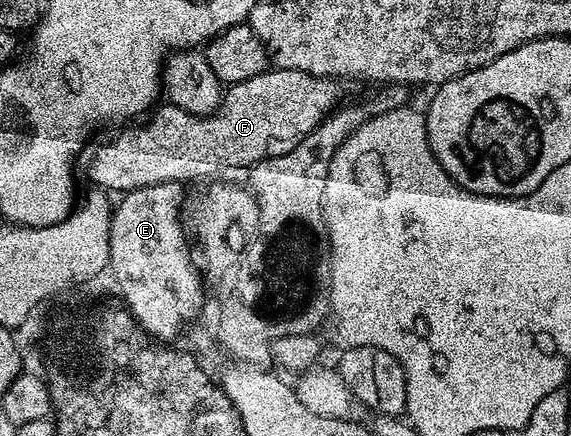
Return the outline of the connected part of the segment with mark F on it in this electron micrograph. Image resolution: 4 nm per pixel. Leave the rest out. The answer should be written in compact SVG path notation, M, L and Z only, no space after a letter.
M275 67L253 79L245 79L230 86L226 90L225 100L214 115L189 113L165 105L145 125L127 131L120 130L119 135L96 149L89 165L91 183L111 193L124 193L159 182L188 183L191 179L209 177L218 169L227 169L230 165L254 167L268 157L279 157L287 153L302 137L308 137L321 122L326 121L342 102L339 100L343 97L343 85L342 80L333 77L315 77L305 71Z

